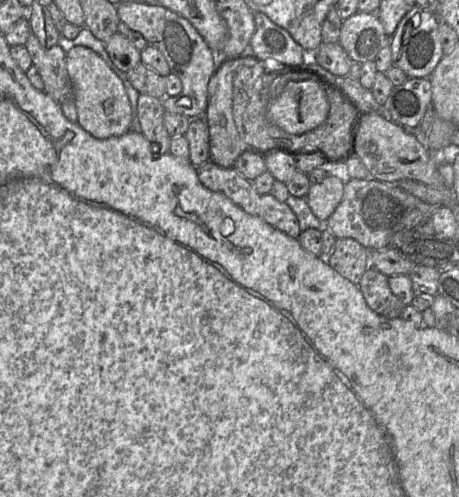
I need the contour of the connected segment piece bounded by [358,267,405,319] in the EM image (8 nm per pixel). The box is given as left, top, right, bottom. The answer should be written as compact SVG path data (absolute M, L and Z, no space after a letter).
M368 267L358 287L366 304L376 314L389 319L401 316L405 305L391 292L386 275Z

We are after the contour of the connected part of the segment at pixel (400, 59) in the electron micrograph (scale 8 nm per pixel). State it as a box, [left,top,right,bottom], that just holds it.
[389,5,443,78]

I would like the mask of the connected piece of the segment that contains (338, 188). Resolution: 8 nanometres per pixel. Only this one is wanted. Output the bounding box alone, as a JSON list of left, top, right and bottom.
[305,170,345,222]

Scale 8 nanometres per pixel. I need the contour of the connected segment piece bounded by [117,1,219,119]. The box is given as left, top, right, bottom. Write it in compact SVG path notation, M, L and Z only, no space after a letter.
M122 1L117 5L117 13L121 22L139 32L149 45L155 46L163 54L171 72L181 81L181 92L163 99L165 111L189 119L204 116L208 102L208 83L216 71L219 59L195 27L186 18L159 4Z

